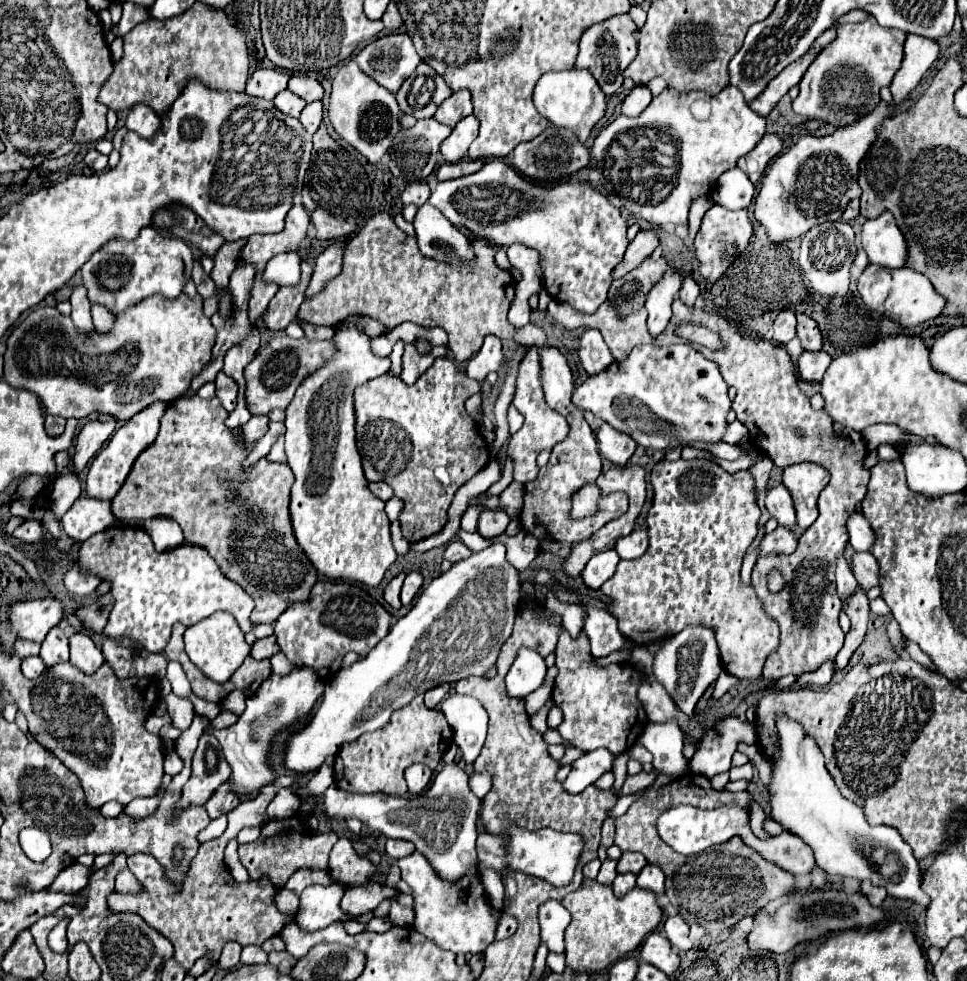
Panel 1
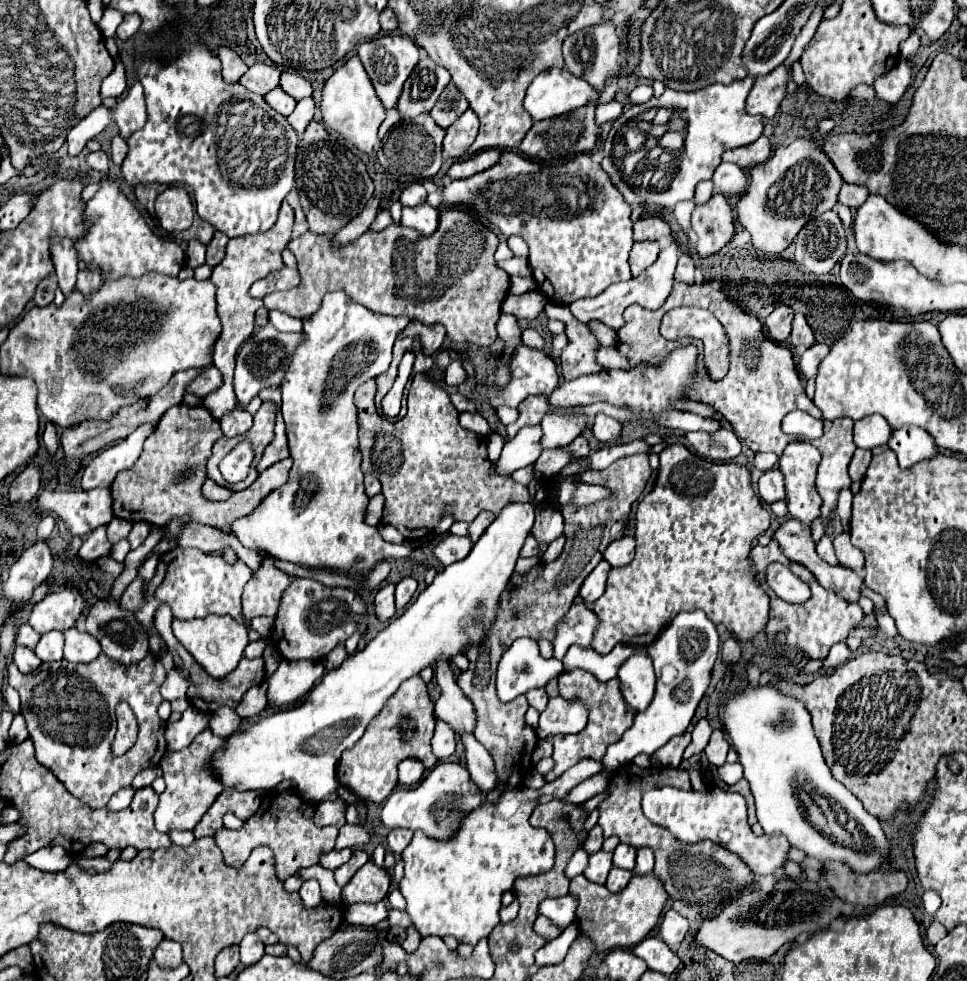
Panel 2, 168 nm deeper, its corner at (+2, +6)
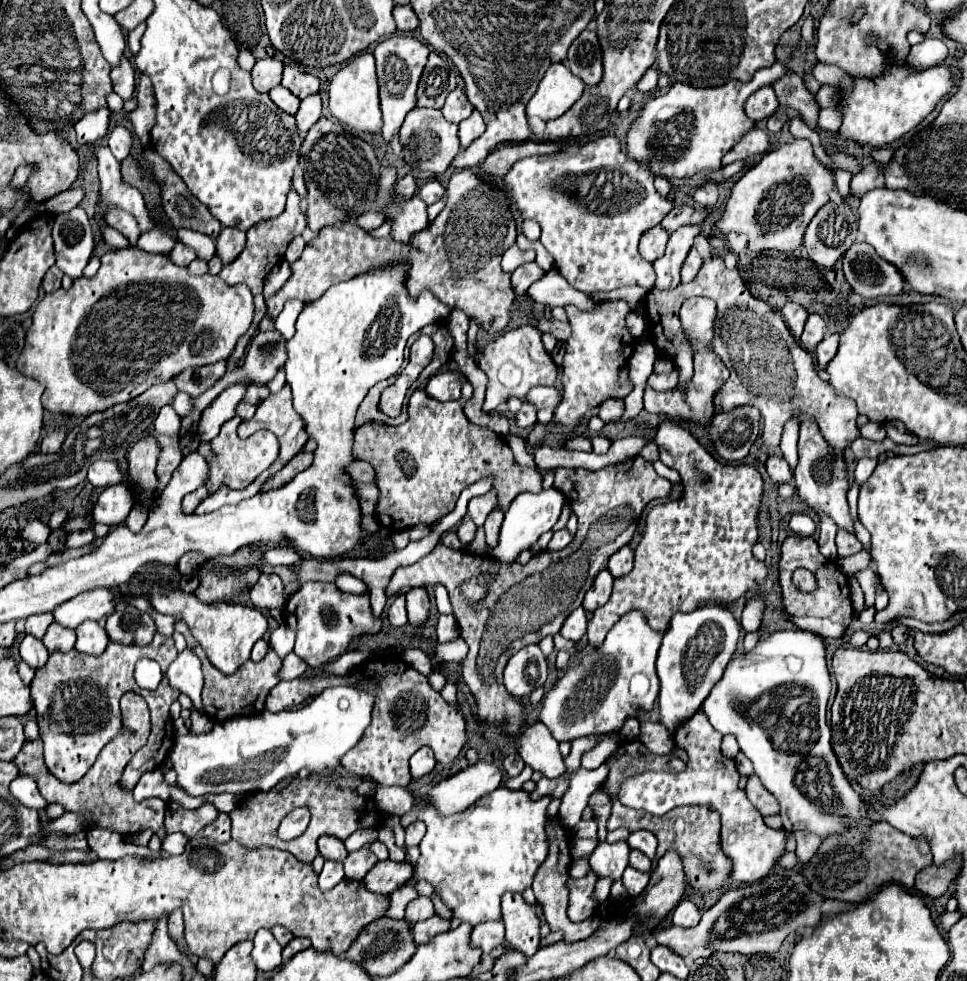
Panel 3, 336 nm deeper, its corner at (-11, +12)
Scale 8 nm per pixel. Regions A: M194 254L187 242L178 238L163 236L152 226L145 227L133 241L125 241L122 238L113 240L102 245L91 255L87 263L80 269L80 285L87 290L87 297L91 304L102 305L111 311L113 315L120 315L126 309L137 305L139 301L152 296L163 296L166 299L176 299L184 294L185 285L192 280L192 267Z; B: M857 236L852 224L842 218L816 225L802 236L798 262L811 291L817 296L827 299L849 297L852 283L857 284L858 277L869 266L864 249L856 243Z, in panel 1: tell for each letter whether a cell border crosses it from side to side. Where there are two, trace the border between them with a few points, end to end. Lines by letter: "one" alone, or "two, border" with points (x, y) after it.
A: one
B: two, border (859, 247), (849, 272), (851, 283)

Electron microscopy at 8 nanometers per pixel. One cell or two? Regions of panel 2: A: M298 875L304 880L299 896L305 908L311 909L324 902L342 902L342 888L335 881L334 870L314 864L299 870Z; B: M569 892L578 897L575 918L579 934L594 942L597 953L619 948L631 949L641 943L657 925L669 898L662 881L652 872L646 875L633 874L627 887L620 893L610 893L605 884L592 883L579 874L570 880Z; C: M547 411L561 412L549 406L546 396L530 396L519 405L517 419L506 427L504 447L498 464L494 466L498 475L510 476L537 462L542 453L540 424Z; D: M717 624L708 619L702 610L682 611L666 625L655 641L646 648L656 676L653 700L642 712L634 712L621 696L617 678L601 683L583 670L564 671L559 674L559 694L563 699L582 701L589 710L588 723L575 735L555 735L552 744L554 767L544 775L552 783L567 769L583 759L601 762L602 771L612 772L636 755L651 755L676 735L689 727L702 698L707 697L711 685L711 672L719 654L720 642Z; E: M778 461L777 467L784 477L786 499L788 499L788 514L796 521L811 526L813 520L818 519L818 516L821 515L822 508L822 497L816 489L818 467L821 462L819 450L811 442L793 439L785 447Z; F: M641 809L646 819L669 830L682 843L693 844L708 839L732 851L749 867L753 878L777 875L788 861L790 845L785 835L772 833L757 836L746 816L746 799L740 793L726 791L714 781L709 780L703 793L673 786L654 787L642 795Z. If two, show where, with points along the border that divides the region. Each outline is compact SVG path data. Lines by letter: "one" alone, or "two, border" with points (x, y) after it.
A: two, border (304, 881), (314, 879), (318, 883), (324, 901)
B: one
C: two, border (539, 424), (523, 426), (513, 436), (506, 439)
D: two, border (635, 713), (630, 727), (606, 749), (600, 761)
E: one
F: one

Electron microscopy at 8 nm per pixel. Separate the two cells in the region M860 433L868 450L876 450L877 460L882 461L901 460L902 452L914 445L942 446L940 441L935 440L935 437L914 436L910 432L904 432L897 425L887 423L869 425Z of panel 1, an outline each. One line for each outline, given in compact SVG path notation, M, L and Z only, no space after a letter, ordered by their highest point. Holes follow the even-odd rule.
M879 423L869 425L867 428L860 431L862 433L863 440L867 445L868 450L877 450L879 445L891 445L895 447L899 452L903 452L906 449L910 449L911 446L930 444L934 446L942 446L940 441L936 441L935 437L919 437L910 434L910 432L904 432L897 425Z
M879 445L876 450L877 460L882 461L892 461L892 460L901 460L902 452L899 452L895 447L891 445Z

